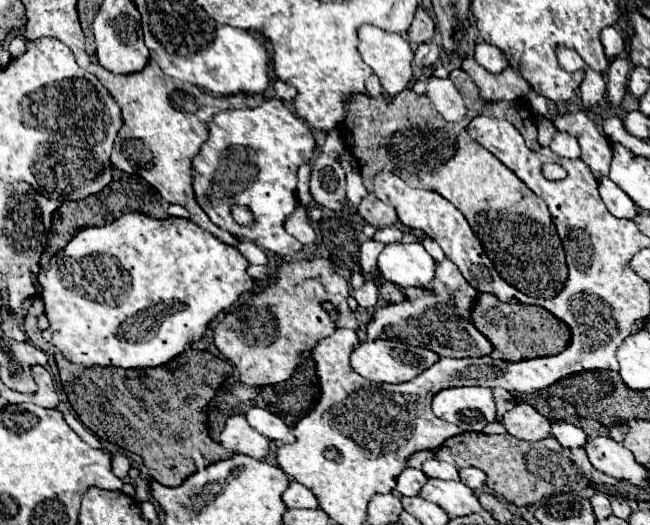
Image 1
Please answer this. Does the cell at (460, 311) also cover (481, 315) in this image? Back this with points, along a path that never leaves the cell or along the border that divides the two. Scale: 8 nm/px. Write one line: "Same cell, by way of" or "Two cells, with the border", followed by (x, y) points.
Two cells, with the border (477, 292), (476, 304), (472, 307), (470, 321), (492, 344), (490, 356)

